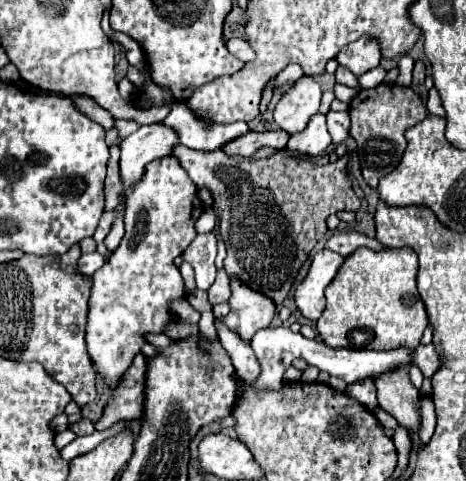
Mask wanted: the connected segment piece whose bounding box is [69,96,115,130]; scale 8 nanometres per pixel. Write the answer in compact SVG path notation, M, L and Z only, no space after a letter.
M69 96L69 98L71 98L71 102L73 102L73 106L75 106L83 116L87 116L89 120L101 124L105 130L115 128L115 118L113 118L109 112L105 112L101 106L97 106L93 100L89 100L89 98L85 98L85 96Z

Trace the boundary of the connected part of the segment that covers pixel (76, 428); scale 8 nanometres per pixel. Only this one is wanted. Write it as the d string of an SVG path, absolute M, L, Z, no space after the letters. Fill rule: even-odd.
M81 418L79 422L73 422L73 424L69 424L69 430L71 430L71 432L75 432L77 436L91 434L91 430L93 430L93 422L91 422L91 420L87 420L87 418Z

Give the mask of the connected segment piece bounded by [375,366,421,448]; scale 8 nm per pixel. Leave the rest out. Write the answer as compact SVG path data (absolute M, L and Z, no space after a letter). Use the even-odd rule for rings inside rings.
M399 366L395 370L387 370L375 378L379 406L397 418L399 426L411 430L413 448L419 448L421 442L417 438L419 428L419 390L409 382L409 368Z

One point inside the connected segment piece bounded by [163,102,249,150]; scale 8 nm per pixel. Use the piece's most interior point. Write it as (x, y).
(193, 133)

